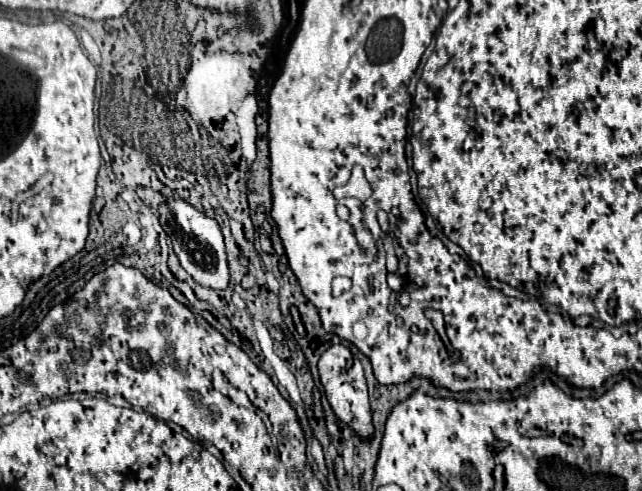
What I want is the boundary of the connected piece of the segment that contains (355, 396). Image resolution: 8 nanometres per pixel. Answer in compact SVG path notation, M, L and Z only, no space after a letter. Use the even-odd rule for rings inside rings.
M331 345L319 359L319 377L335 415L351 429L355 429L359 437L369 439L373 435L373 423L371 423L371 407L367 399L367 383L361 361L353 357L353 353L345 345Z

